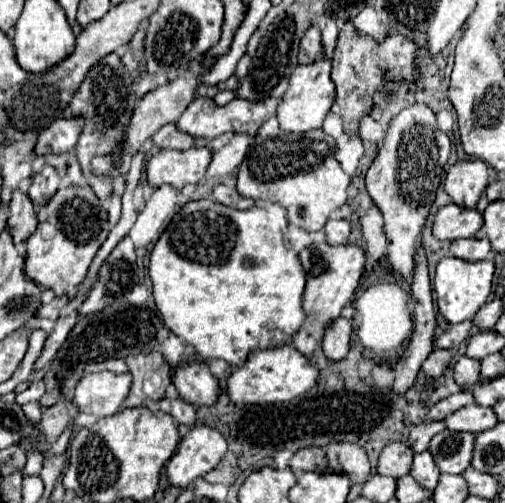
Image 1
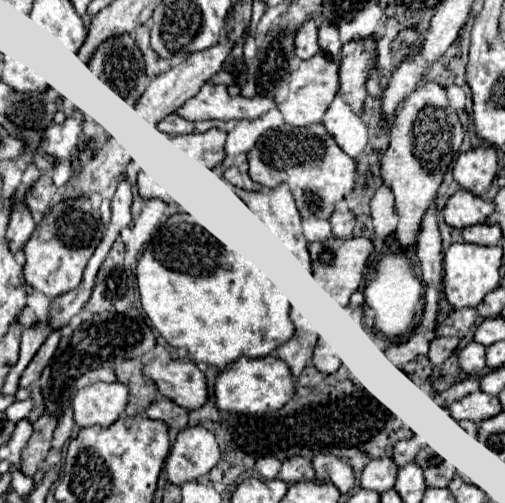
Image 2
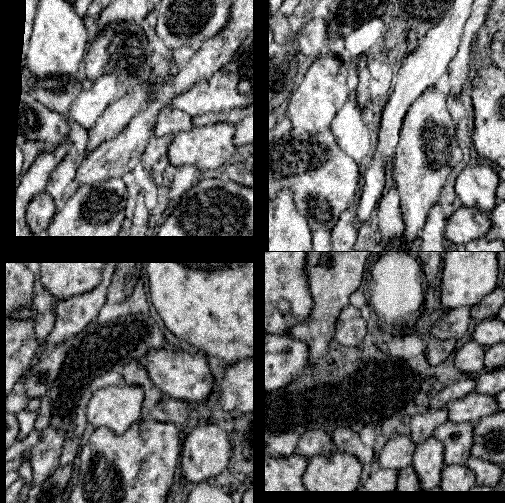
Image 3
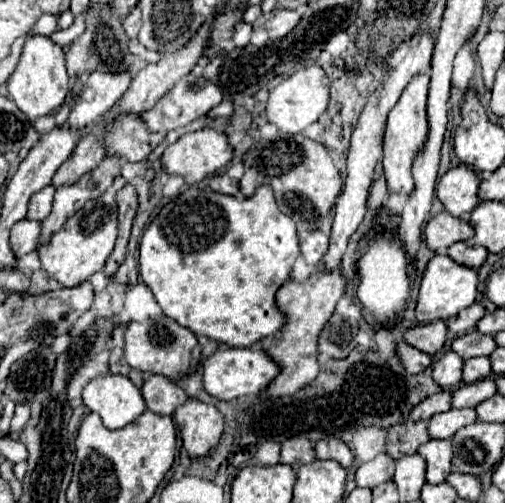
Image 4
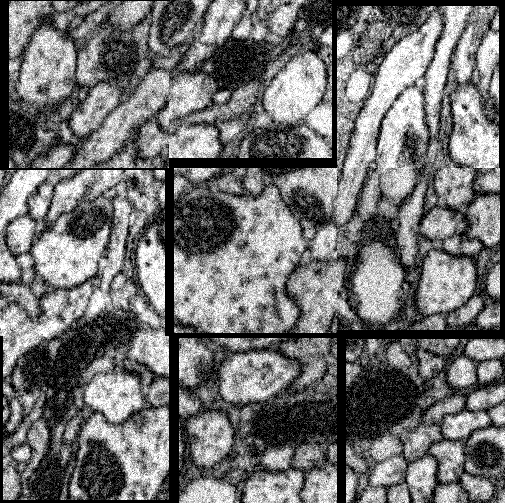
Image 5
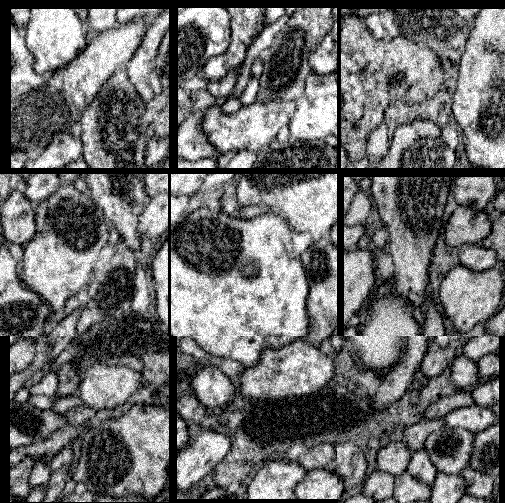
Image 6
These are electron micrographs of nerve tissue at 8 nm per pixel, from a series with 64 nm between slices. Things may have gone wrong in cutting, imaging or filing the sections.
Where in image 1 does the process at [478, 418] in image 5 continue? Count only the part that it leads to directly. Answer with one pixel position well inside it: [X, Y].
[473, 419]

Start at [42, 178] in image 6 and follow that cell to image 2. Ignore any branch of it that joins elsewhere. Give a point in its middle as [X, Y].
[38, 202]

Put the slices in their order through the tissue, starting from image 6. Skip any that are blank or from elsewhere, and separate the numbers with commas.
6, 1, 2, 3, 5, 4

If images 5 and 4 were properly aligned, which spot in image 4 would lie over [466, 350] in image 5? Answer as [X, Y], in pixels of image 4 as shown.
[457, 347]

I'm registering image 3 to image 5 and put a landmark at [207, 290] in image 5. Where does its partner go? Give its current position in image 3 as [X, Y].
[207, 304]

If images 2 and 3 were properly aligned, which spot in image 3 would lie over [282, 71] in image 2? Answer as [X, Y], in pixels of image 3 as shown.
[295, 73]

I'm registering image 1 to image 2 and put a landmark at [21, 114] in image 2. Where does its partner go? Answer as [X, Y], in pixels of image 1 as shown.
[30, 103]

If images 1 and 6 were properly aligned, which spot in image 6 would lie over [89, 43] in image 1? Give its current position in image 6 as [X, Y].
[99, 52]

